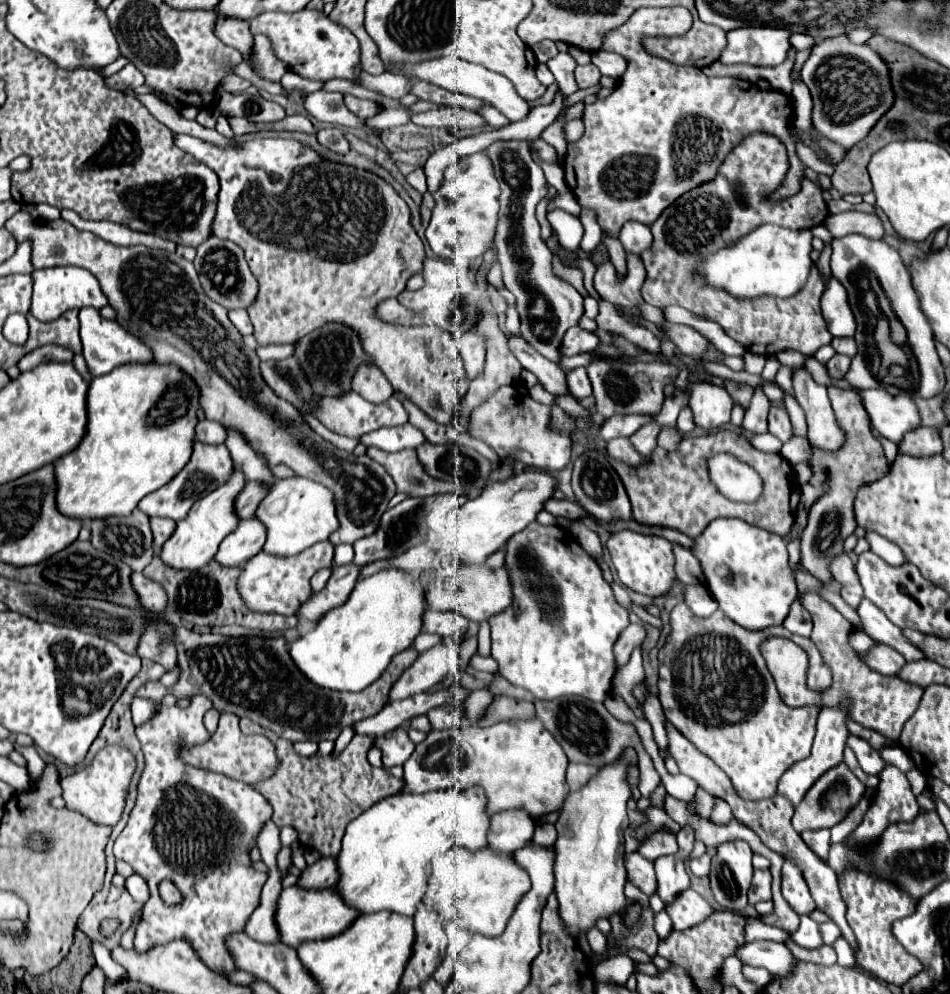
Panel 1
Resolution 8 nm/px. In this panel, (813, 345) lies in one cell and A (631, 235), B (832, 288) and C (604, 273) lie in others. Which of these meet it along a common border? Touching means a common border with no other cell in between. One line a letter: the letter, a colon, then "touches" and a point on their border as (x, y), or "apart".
A: touches (651, 243)
B: touches (822, 312)
C: touches (644, 278)

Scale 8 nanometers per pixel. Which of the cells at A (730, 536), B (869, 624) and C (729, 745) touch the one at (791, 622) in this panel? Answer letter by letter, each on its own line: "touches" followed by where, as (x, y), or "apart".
A: touches (789, 610)
B: apart
C: touches (794, 633)

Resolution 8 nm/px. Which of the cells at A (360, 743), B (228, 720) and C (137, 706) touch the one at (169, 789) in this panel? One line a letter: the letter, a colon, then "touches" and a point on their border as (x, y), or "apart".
A: touches (266, 799)
B: touches (205, 769)
C: touches (150, 718)

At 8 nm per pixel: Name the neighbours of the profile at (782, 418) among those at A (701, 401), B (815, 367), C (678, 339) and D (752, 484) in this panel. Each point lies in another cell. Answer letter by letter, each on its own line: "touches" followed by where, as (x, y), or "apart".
A: apart
B: apart
C: apart
D: apart

